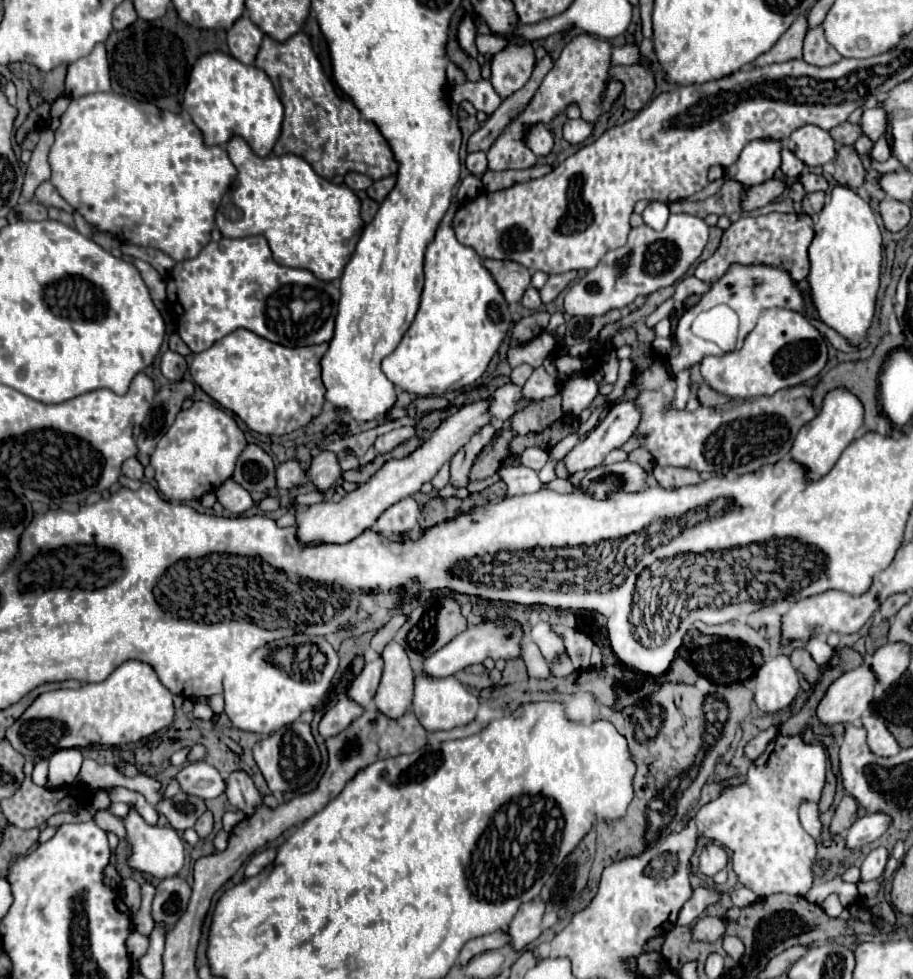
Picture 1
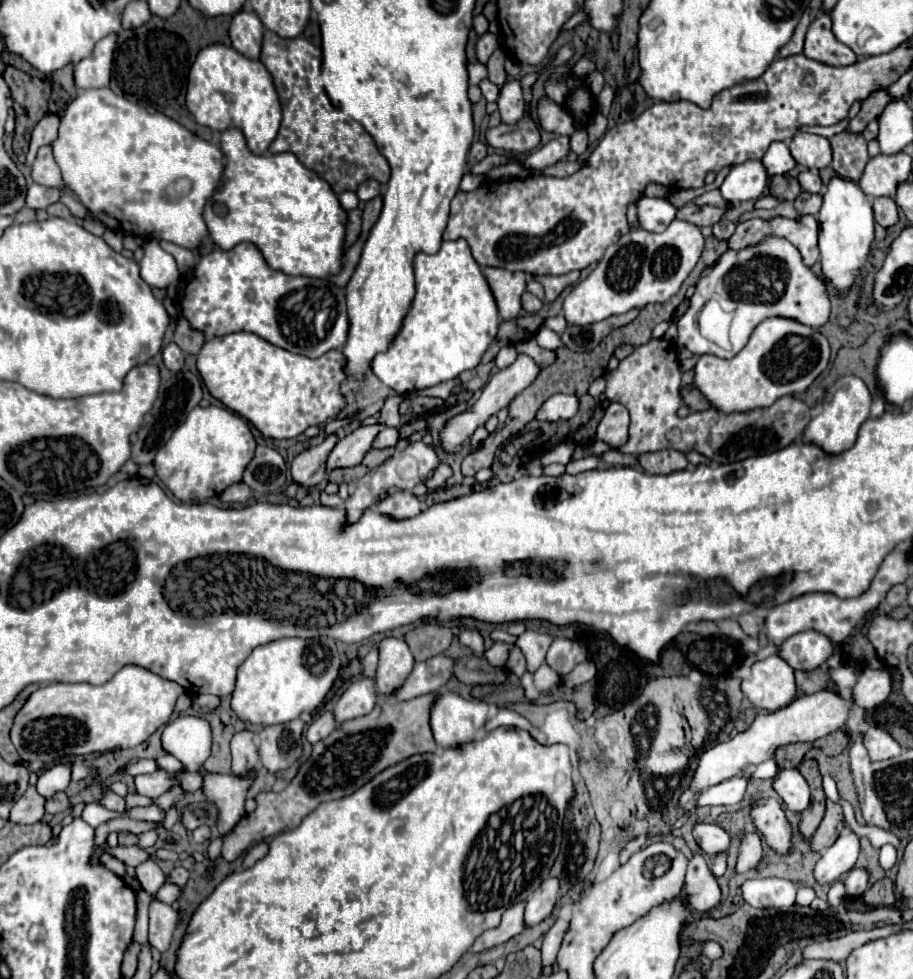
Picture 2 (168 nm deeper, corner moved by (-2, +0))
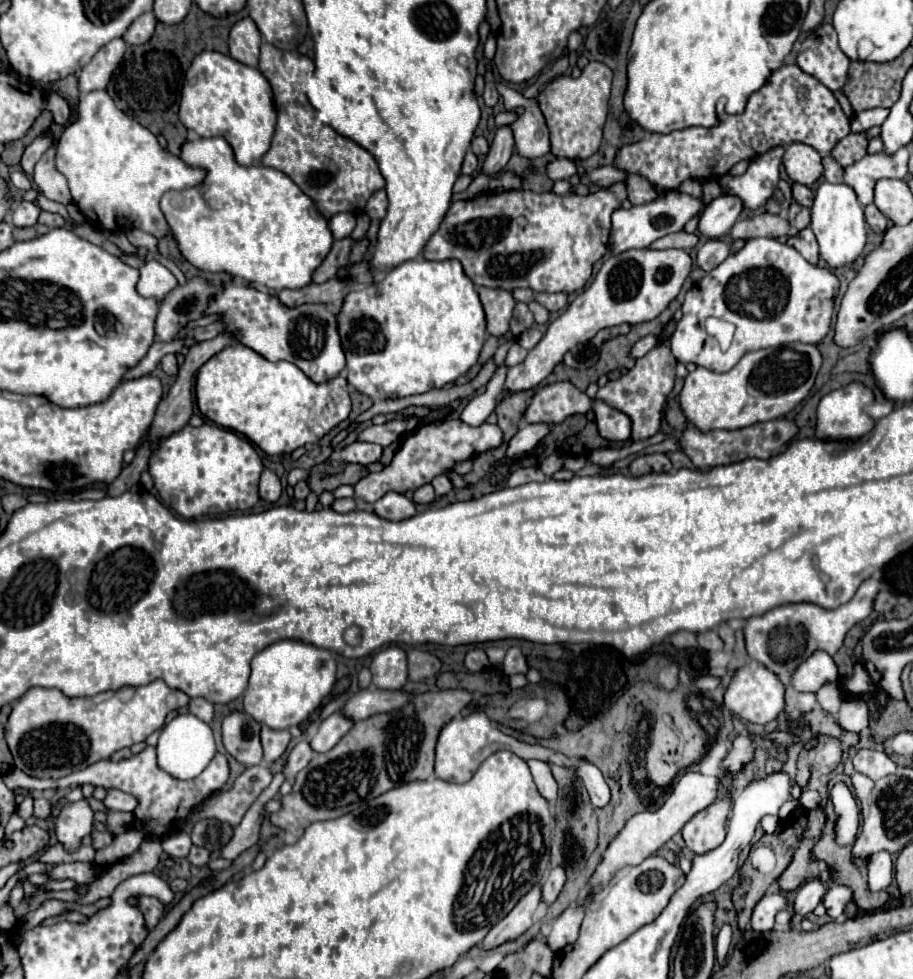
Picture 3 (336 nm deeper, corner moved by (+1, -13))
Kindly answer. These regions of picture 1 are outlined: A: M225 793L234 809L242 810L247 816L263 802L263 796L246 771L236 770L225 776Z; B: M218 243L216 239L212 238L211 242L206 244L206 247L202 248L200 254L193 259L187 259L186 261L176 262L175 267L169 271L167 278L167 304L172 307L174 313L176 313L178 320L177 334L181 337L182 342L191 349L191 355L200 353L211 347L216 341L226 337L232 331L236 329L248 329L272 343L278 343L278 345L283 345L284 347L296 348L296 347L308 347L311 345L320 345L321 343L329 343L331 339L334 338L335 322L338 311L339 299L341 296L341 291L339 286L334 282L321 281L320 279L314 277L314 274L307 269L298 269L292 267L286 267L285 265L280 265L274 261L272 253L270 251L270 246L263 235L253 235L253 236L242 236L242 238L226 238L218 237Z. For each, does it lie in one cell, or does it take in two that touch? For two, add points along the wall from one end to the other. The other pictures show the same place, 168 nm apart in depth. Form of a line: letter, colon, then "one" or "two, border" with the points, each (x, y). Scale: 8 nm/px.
A: one
B: one

